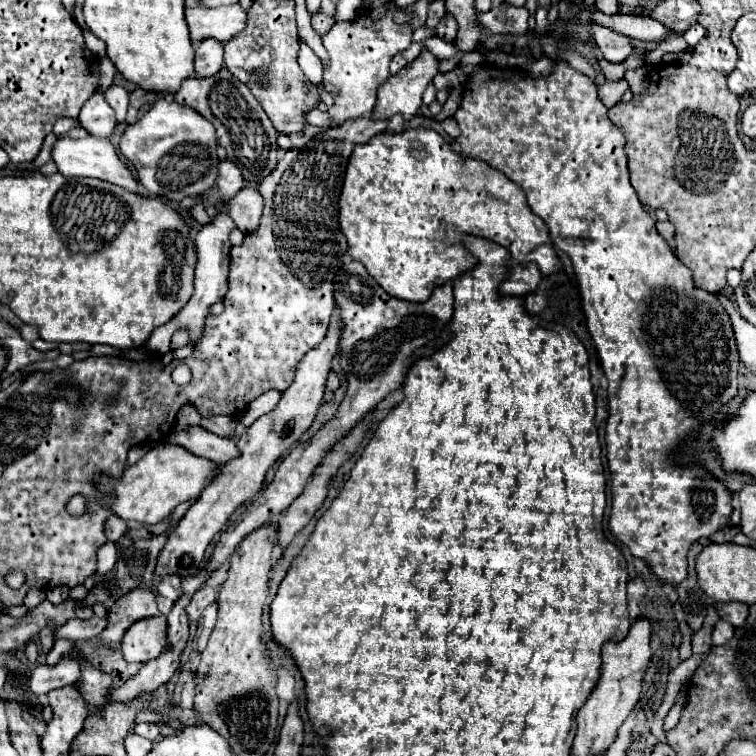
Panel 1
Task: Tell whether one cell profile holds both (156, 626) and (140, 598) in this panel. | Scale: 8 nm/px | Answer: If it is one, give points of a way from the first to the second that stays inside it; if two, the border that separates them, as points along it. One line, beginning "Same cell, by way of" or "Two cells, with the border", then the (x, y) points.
Two cells, with the border (121, 644), (123, 635), (125, 635), (131, 625), (134, 625), (141, 619), (162, 615)

